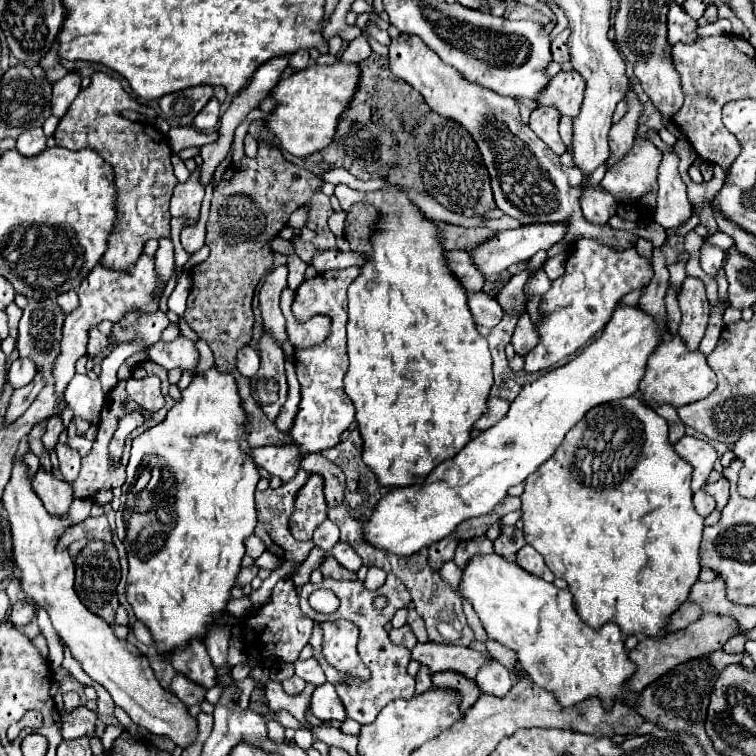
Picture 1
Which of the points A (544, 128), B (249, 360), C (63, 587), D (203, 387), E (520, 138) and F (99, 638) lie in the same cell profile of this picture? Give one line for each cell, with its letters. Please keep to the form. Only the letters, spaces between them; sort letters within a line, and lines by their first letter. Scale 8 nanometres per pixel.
A
B
C F
D
E

